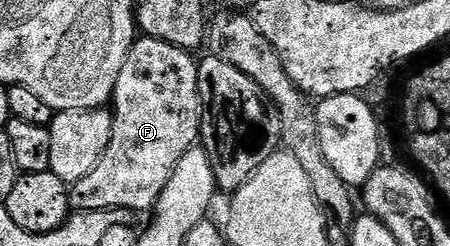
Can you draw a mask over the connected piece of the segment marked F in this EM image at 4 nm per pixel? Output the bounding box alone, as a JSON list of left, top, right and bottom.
[69,36,202,214]

